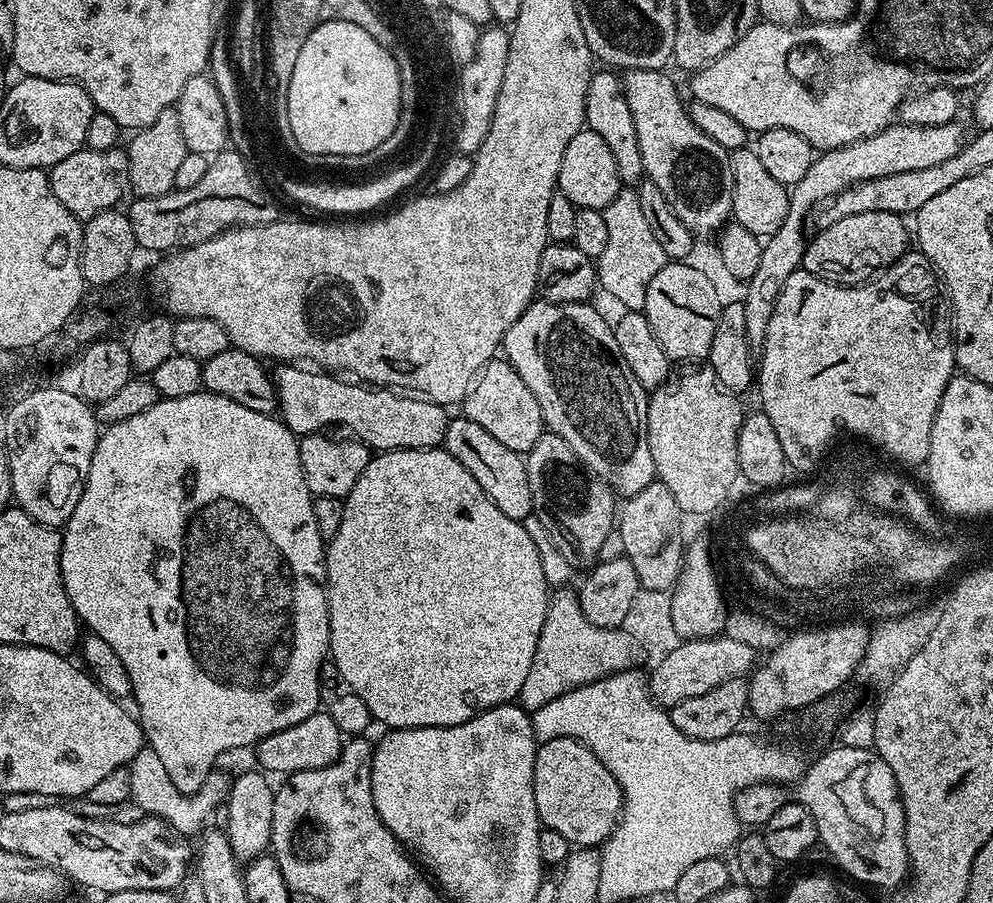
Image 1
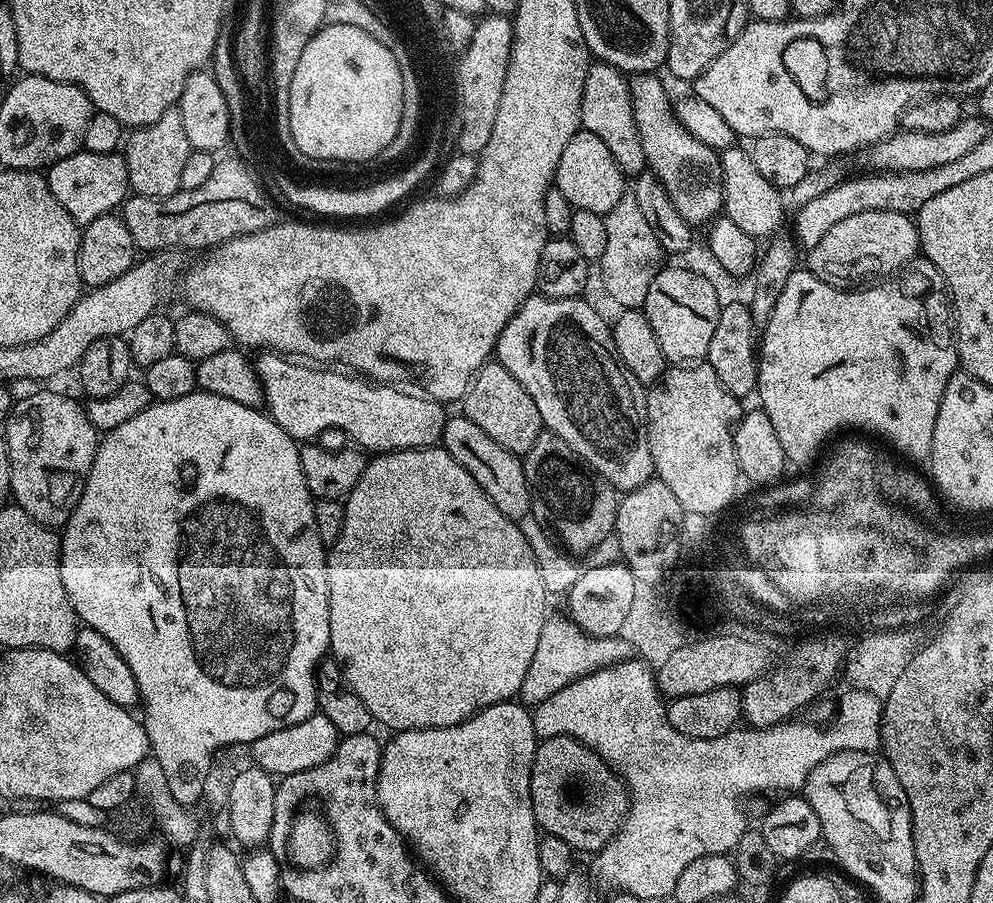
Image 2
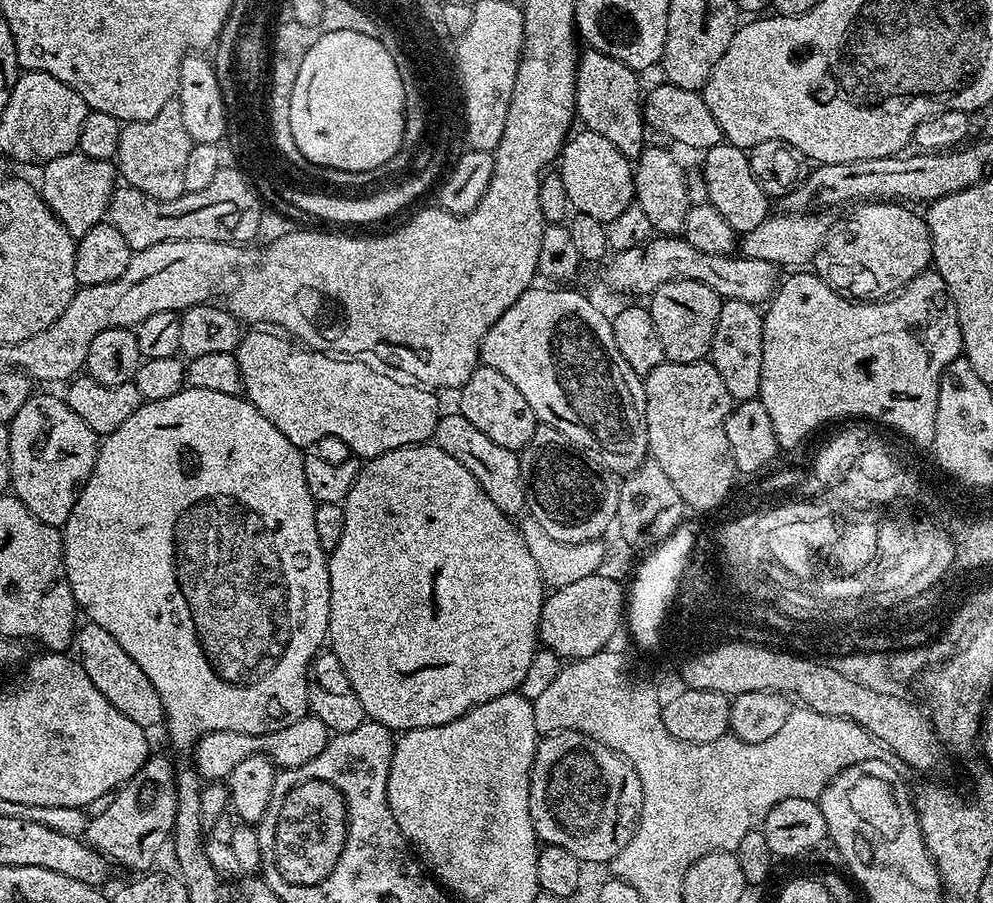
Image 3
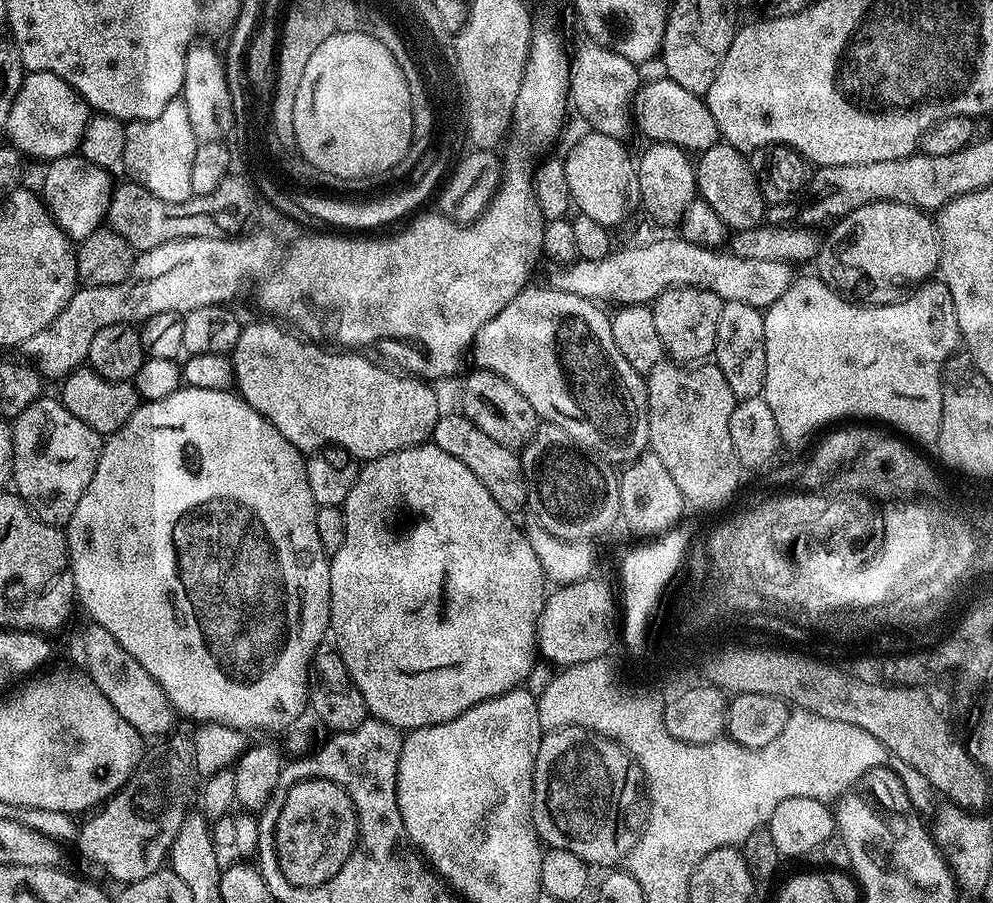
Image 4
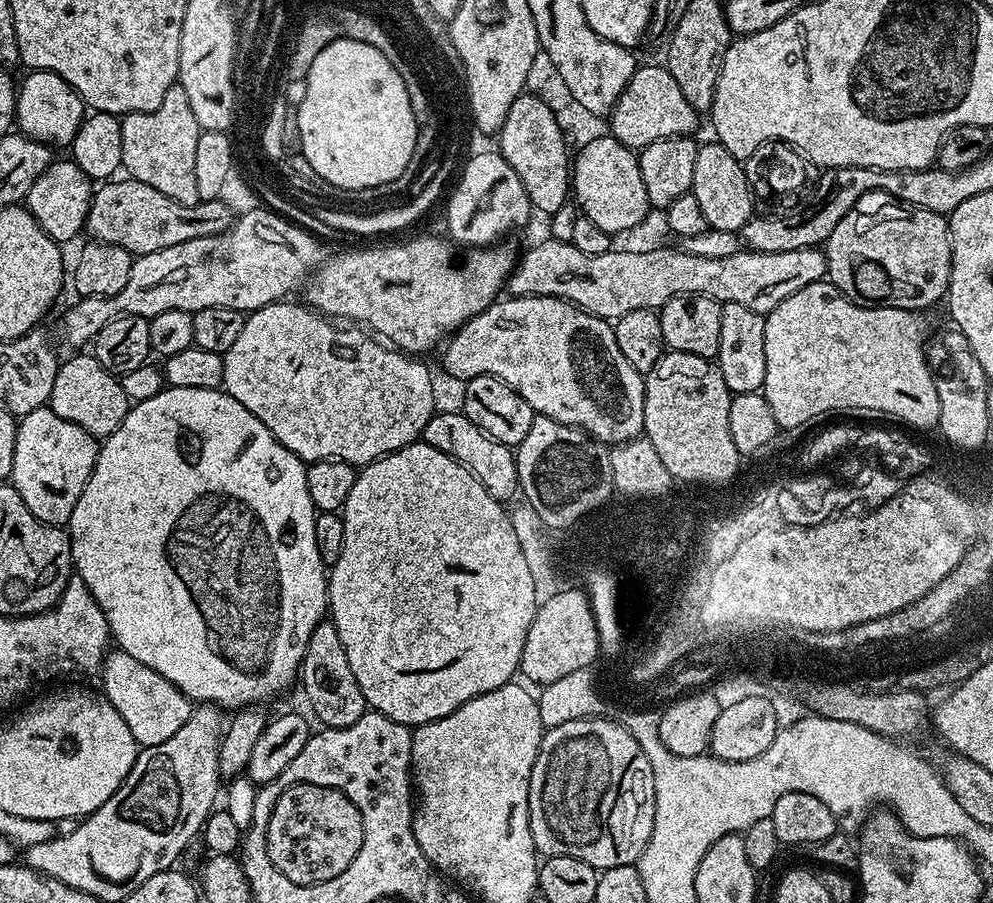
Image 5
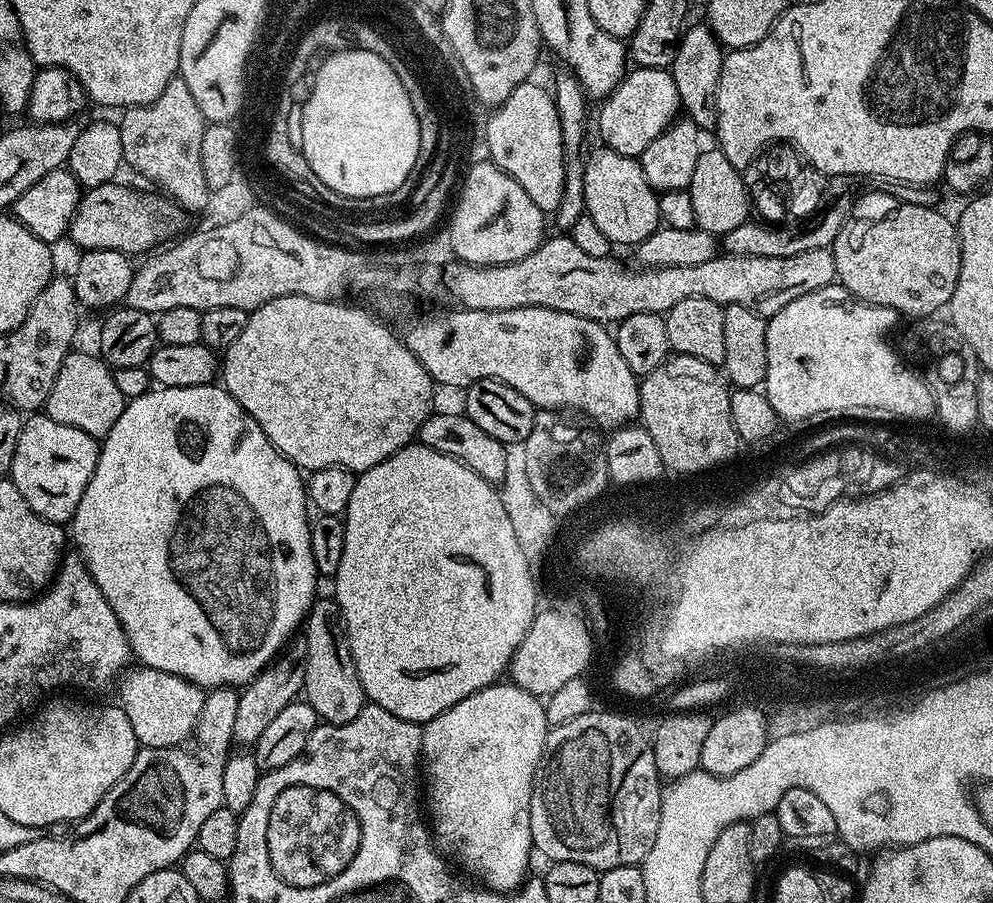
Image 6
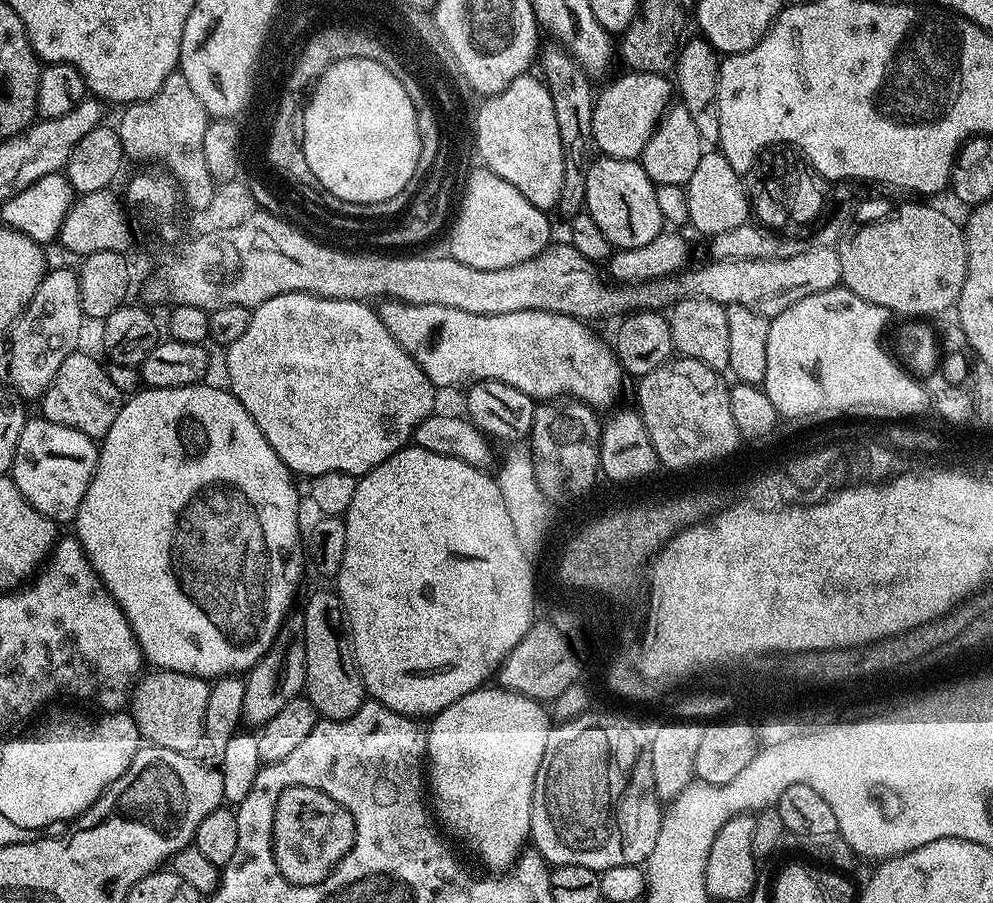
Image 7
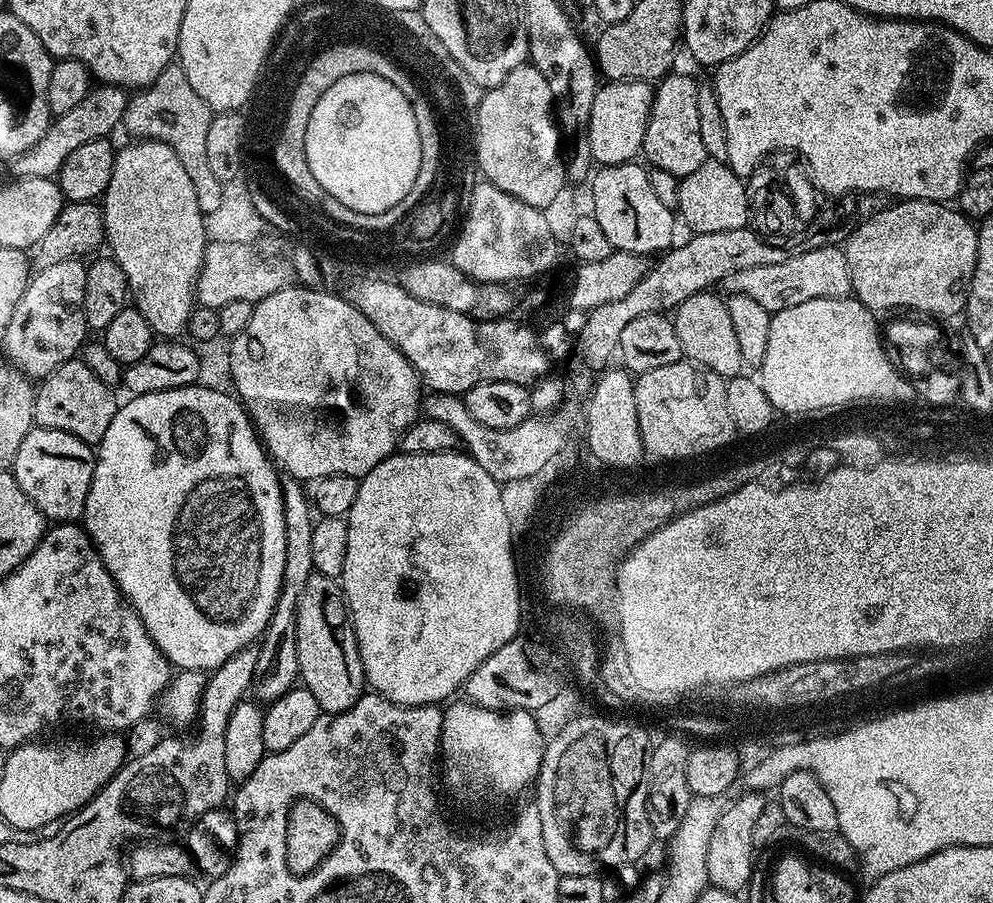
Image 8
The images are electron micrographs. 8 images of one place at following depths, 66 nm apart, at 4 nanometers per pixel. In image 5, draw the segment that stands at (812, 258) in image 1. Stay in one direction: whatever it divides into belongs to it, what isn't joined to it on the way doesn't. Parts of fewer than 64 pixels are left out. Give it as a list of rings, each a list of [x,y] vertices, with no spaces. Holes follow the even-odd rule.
[[[892,206],[881,212],[847,212],[834,226],[830,238],[823,245],[828,271],[826,279],[836,287],[840,295],[853,302],[863,302],[868,306],[905,308],[911,312],[928,310],[931,304],[945,299],[950,282],[952,265],[952,239],[948,233],[948,216],[931,212],[925,208]]]

